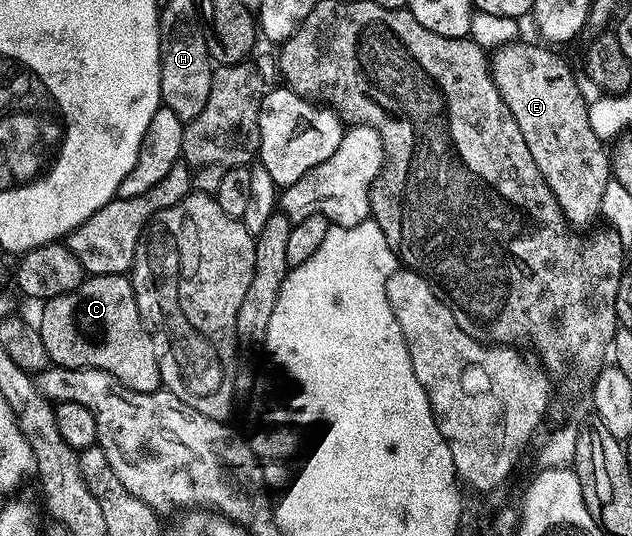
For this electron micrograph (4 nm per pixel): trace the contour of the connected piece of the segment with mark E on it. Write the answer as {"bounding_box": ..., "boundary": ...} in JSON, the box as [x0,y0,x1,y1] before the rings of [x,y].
{"bounding_box":[489,39,612,229],"boundary":[[[517,39],[493,50],[489,62],[493,83],[509,112],[515,118],[516,125],[519,126],[520,133],[527,142],[528,151],[536,162],[537,168],[540,169],[544,181],[548,181],[554,196],[562,206],[562,215],[575,229],[589,228],[591,226],[589,223],[602,214],[604,189],[612,181],[611,154],[605,142],[595,133],[595,124],[590,117],[586,99],[567,61],[552,52],[555,50],[543,44],[540,46],[522,42],[523,40]]]}

